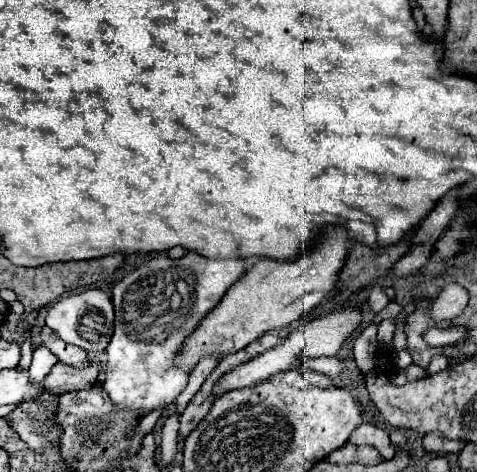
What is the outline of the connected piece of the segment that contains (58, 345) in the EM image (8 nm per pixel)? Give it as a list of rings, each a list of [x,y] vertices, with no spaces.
[[[43,327],[41,329],[41,341],[43,345],[65,365],[83,365],[87,361],[87,351],[75,347],[75,345],[69,345],[65,343],[57,333],[53,333],[49,327]]]

